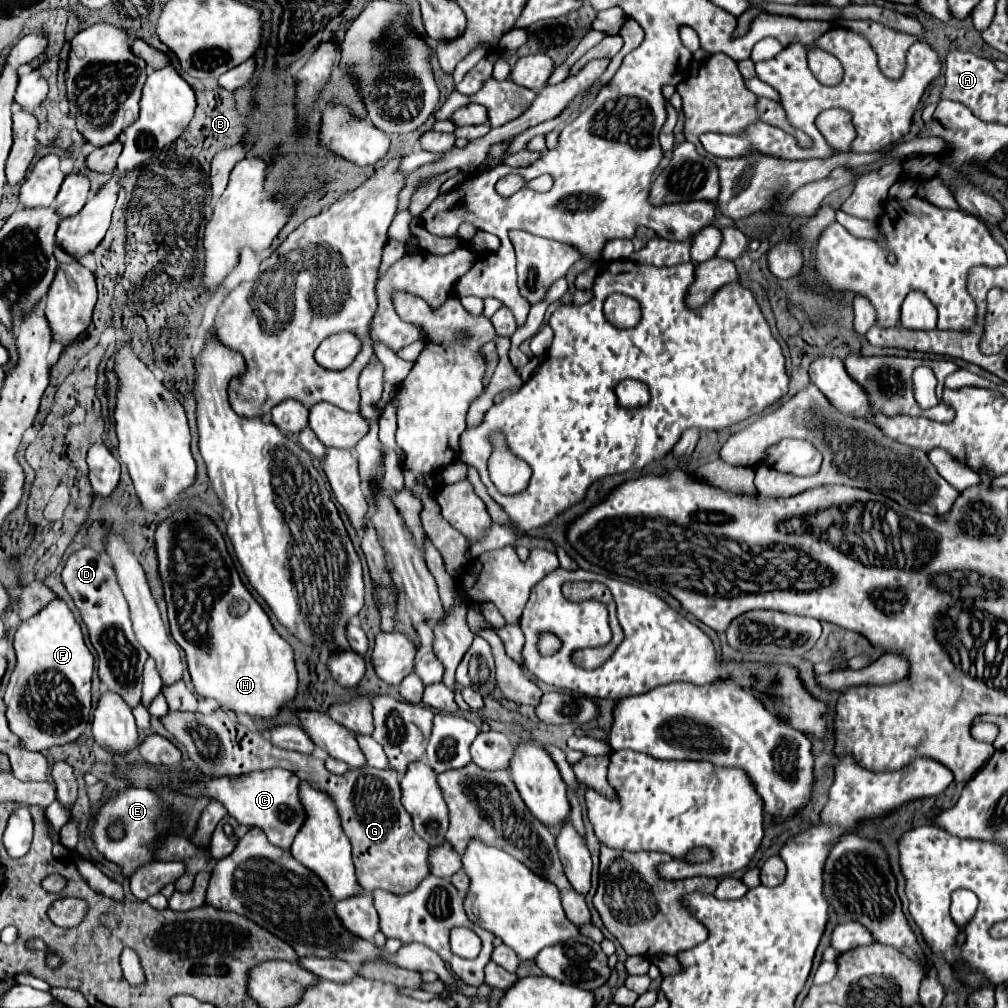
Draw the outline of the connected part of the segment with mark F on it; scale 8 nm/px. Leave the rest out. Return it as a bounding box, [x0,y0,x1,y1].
[4,600,94,750]

